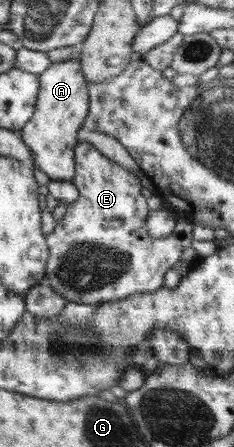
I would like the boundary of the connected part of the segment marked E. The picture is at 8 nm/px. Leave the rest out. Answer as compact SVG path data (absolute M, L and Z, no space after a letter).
M80 141L74 153L76 167L70 181L77 186L79 196L66 205L66 213L45 238L49 250L45 277L50 282L50 288L67 301L98 305L165 287L166 273L181 259L183 251L192 246L193 224L177 215L177 226L172 235L168 238L151 237L146 227L148 211L146 197L140 192L141 179L86 141Z

